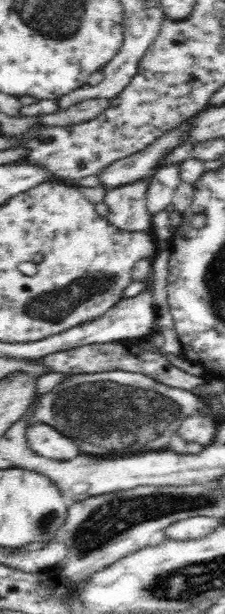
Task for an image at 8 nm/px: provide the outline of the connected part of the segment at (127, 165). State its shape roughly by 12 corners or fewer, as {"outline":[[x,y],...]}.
{"outline":[[199,113],[98,178],[110,189],[151,180],[186,143]]}

